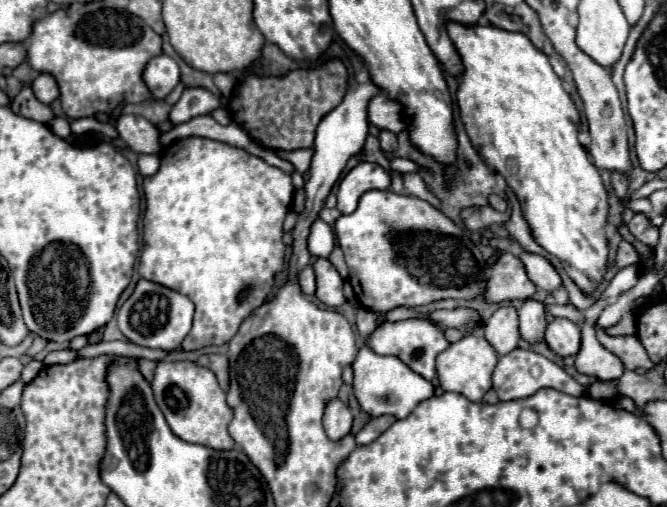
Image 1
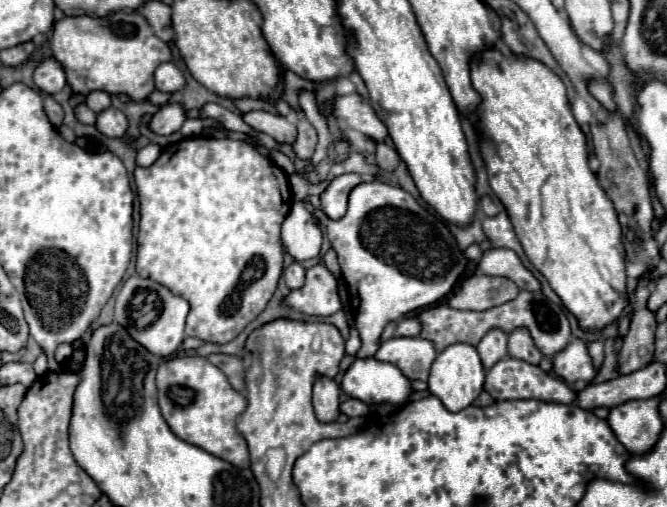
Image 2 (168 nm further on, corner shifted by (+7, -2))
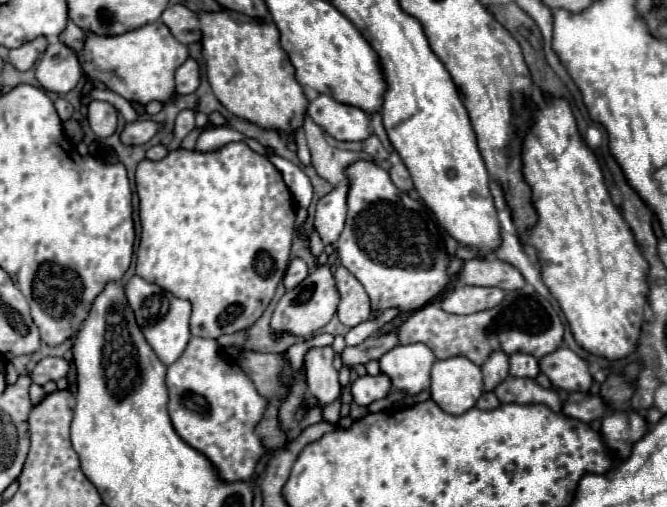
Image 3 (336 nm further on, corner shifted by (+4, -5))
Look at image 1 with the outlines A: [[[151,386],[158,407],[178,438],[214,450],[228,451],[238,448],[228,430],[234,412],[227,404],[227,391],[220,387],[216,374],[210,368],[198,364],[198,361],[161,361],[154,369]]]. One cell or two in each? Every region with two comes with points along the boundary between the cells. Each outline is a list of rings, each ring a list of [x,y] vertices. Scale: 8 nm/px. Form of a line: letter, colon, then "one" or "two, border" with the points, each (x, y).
A: one

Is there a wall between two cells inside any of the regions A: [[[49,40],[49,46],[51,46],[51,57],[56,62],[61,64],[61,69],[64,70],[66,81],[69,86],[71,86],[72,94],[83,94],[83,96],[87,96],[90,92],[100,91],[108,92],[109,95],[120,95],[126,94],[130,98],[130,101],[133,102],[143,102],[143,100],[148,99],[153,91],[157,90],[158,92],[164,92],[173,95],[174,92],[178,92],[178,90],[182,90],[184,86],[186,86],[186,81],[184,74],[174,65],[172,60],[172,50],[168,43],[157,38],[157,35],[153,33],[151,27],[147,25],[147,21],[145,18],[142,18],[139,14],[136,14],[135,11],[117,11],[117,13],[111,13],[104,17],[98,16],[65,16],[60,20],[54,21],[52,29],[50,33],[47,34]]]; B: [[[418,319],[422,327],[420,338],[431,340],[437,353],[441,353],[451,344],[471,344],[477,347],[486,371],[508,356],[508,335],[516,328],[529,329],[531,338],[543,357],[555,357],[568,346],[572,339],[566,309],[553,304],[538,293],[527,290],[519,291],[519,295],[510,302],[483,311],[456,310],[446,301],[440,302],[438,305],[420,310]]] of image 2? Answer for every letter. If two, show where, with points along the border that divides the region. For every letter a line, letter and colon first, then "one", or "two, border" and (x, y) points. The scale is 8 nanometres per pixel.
A: two, border (170, 61), (162, 62), (153, 71), (152, 77), (155, 89)
B: two, border (508, 334), (499, 327), (493, 327), (480, 339), (476, 346)

